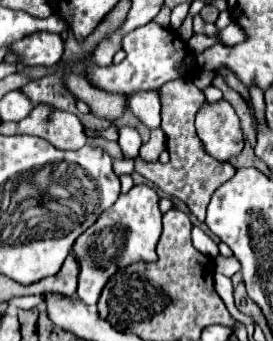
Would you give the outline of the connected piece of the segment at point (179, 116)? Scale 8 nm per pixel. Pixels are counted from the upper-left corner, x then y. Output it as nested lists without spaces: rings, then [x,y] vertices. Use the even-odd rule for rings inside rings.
[[[192,80],[168,82],[168,86],[162,86],[160,90],[164,90],[162,130],[168,138],[166,146],[170,152],[170,160],[166,164],[160,164],[160,162],[146,162],[140,156],[136,156],[134,158],[136,170],[144,178],[148,178],[154,186],[158,186],[162,192],[182,200],[190,208],[190,212],[200,222],[204,222],[206,206],[208,206],[214,190],[220,188],[224,182],[228,182],[236,170],[230,162],[216,162],[216,160],[208,158],[208,154],[204,154],[204,150],[200,150],[200,142],[198,142],[196,130],[194,130],[194,116],[196,116],[196,110],[200,108],[200,102],[206,100],[202,90],[196,88],[196,84]]]

